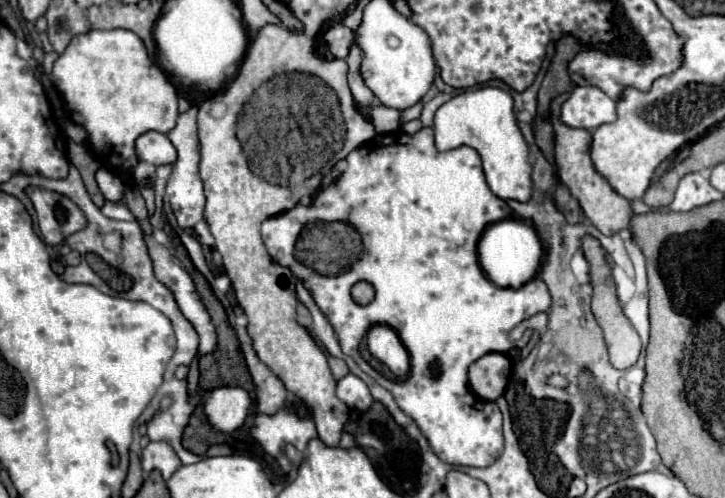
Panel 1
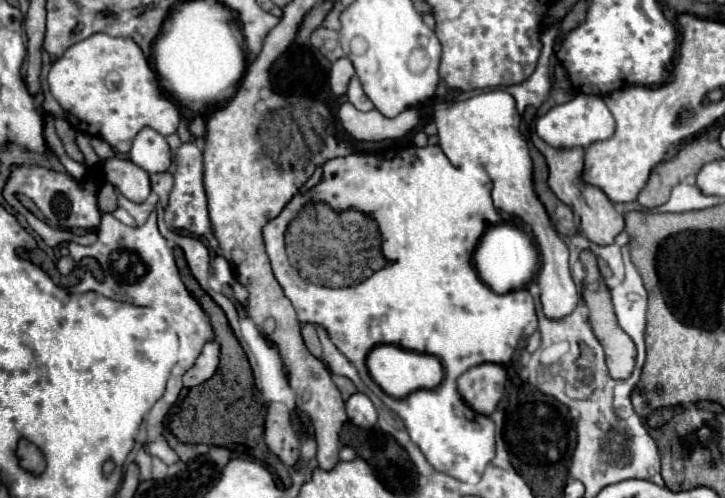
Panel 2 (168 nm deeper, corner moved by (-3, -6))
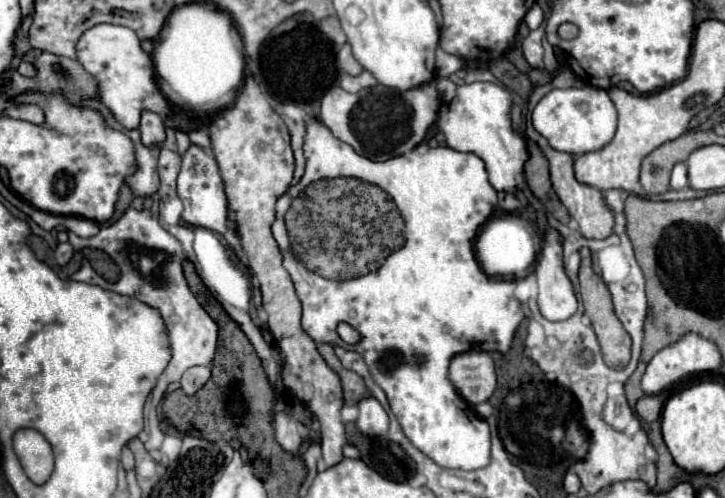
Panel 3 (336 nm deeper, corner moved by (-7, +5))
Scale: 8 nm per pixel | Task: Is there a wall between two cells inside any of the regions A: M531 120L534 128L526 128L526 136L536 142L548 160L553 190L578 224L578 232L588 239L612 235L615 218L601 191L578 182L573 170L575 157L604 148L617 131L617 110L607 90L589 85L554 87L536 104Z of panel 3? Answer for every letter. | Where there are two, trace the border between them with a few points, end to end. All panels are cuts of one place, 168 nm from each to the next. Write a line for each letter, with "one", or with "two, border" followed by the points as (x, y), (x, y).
A: two, border (533, 129), (553, 149), (570, 153), (574, 157)

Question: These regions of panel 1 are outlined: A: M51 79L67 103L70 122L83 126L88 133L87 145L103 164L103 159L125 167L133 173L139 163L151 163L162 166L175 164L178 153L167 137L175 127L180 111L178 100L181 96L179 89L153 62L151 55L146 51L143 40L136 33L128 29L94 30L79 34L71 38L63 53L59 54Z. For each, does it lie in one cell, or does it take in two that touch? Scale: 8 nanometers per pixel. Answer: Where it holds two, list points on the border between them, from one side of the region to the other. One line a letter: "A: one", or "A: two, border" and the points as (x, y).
A: two, border (165, 134), (158, 130), (146, 130), (134, 141), (135, 155), (140, 162)

